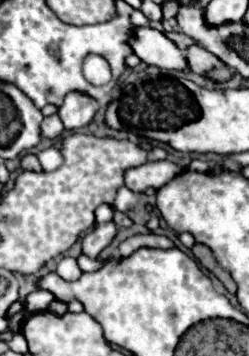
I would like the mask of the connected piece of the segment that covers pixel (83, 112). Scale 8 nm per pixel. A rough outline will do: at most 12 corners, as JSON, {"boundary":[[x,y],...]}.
{"boundary":[[72,91],[58,115],[66,129],[92,121],[98,101]]}

